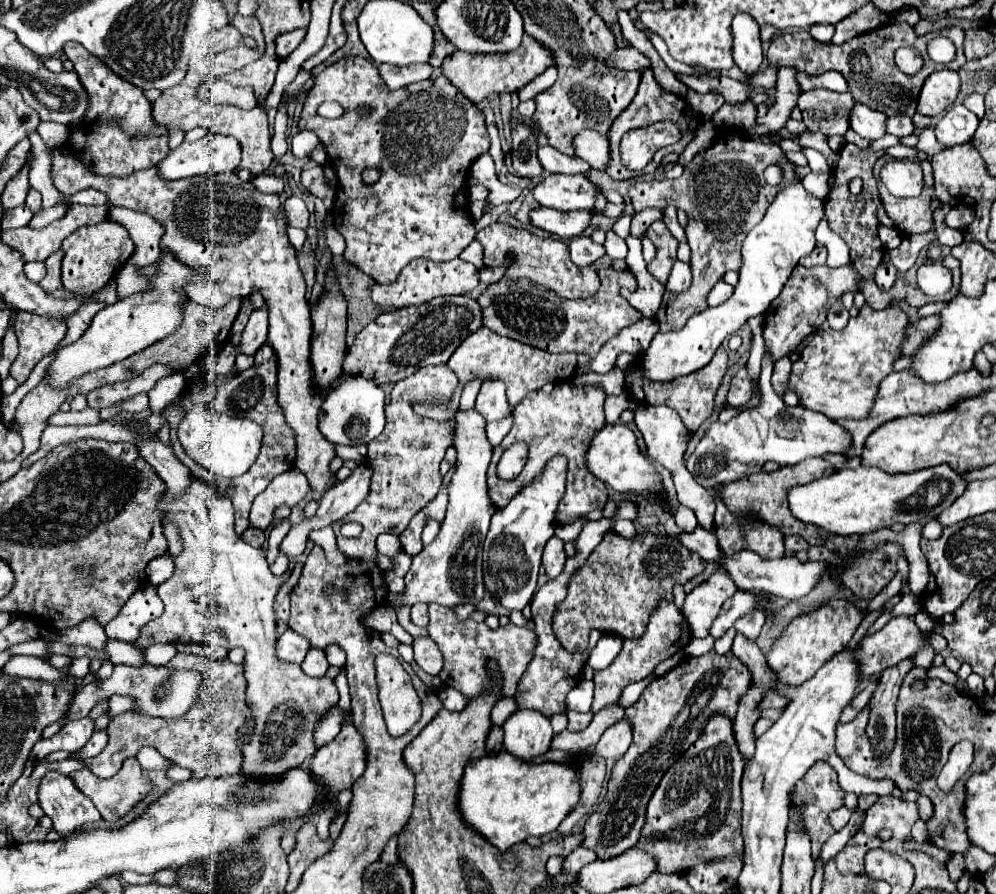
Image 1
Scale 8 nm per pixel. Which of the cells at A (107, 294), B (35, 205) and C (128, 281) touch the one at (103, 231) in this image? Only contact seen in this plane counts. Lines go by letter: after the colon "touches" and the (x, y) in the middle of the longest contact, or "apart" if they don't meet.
A: touches (103, 287)
B: apart
C: touches (120, 269)

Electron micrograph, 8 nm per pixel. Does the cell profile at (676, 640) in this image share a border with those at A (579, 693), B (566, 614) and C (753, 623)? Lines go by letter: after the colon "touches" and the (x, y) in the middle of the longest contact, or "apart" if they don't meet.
A: touches (593, 694)
B: touches (648, 619)
C: apart

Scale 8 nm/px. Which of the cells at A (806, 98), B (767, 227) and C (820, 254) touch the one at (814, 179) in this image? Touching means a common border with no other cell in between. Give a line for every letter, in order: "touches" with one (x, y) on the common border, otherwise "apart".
A: apart
B: touches (808, 192)
C: apart

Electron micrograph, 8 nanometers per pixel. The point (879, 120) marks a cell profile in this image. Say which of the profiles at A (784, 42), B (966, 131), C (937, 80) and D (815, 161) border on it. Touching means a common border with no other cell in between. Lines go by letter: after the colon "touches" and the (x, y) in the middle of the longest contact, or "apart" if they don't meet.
A: touches (872, 108)
B: apart
C: apart
D: apart

